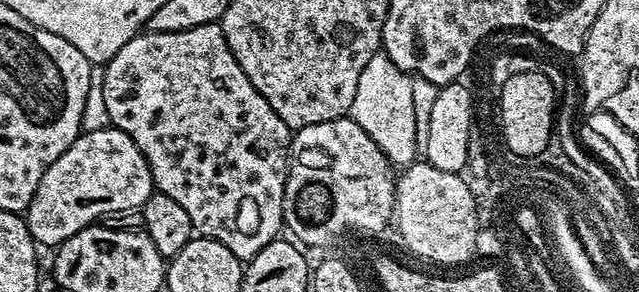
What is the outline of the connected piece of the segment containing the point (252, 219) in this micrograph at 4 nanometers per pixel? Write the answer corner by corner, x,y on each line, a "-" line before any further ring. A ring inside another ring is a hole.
205,23
201,27
189,27
185,31
169,31
168,33
152,33
141,31
113,59
107,62
102,70
103,90
105,91
105,107
109,111
111,125
116,129
125,131
133,143
137,143
137,151
145,155
145,163
149,163
151,172
151,184
158,192
169,195
169,199
174,199
181,208
189,214
192,230
200,237
208,237
233,251
240,261
246,263
250,261
261,247
265,247
270,241
276,240
284,228
283,223
283,196
285,195
285,183
287,182
287,167
289,164
289,150
291,148
292,129
283,122
265,103
261,91
249,83
249,75
241,71
241,63
233,59
233,51
229,51
229,43
223,34
223,26
219,23

